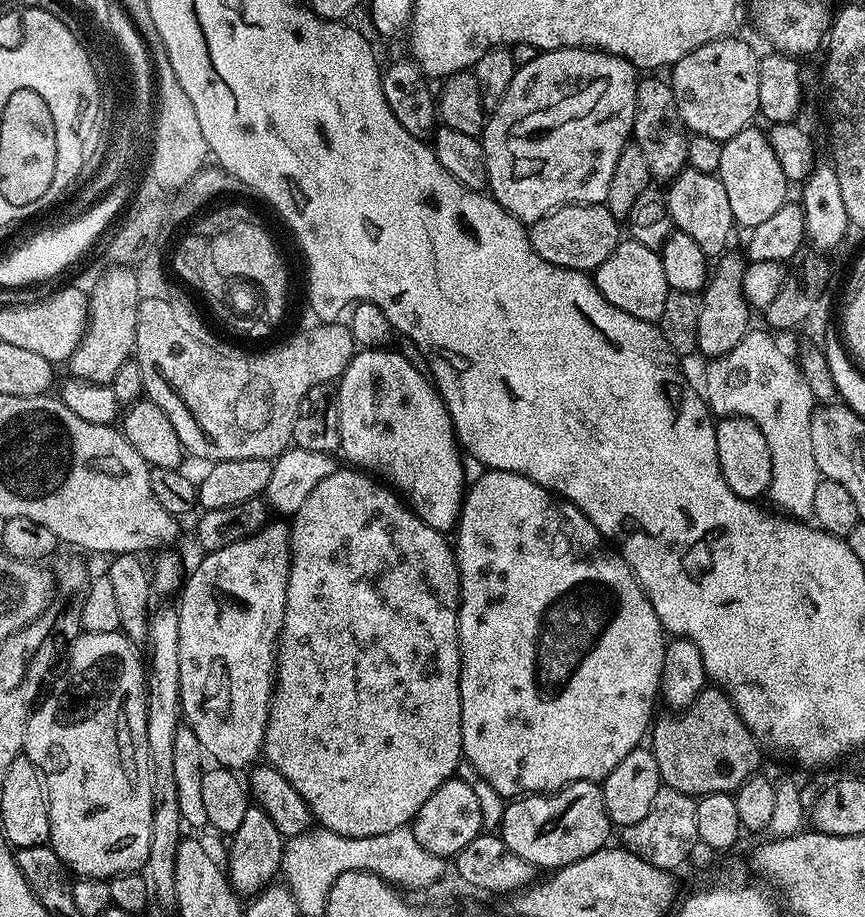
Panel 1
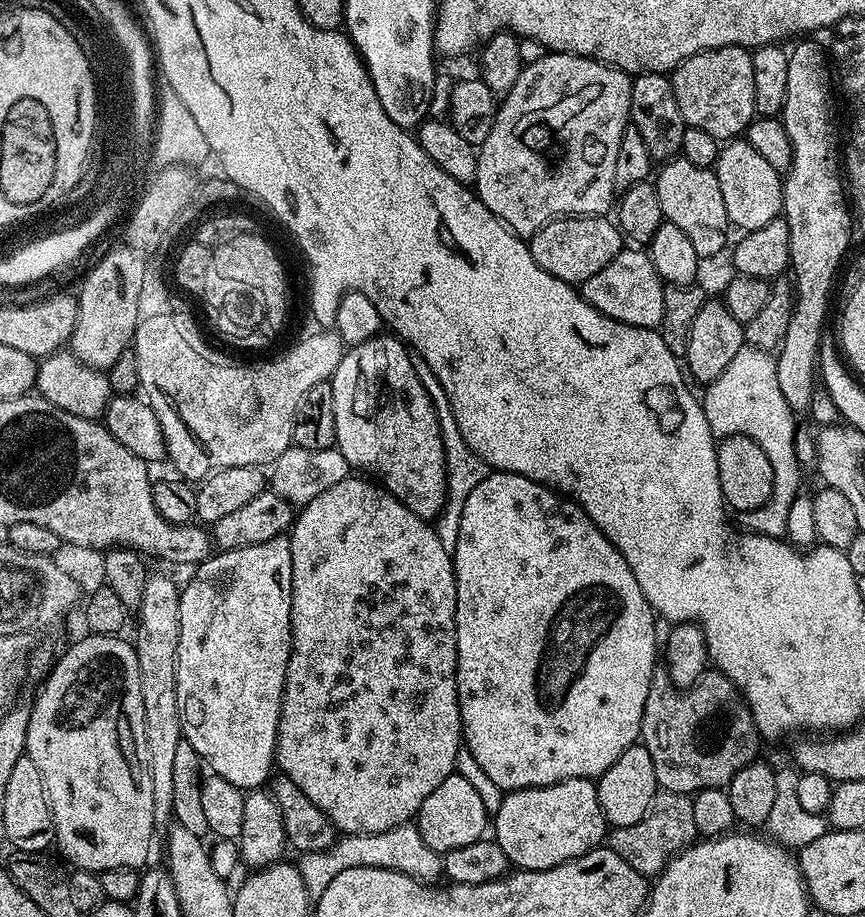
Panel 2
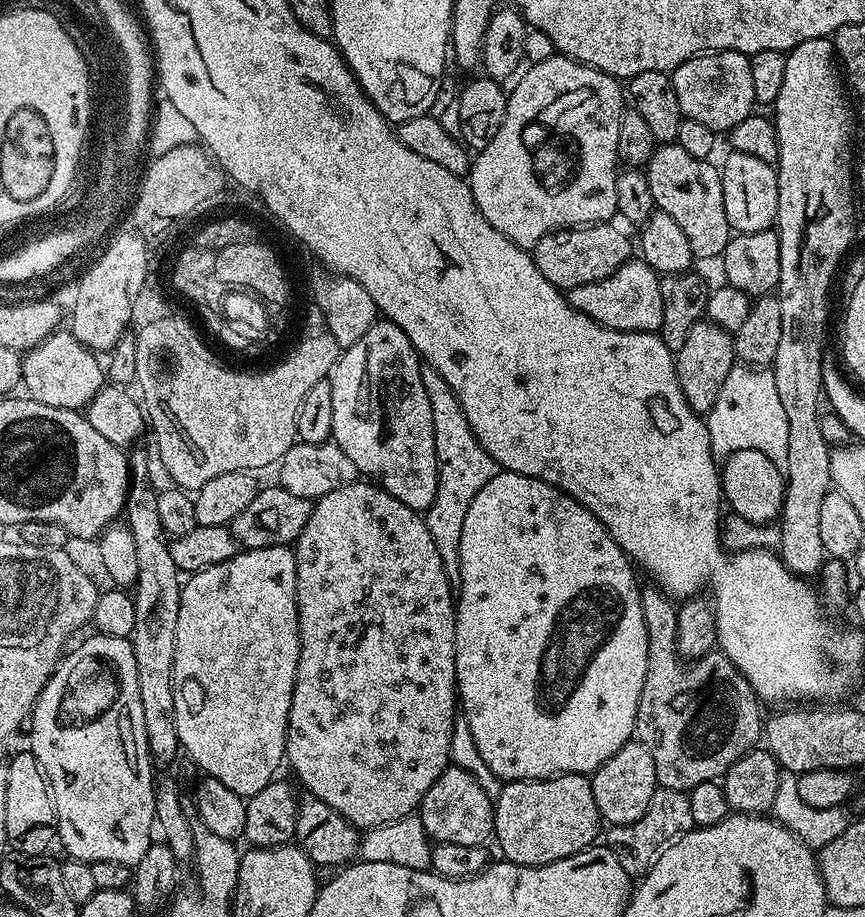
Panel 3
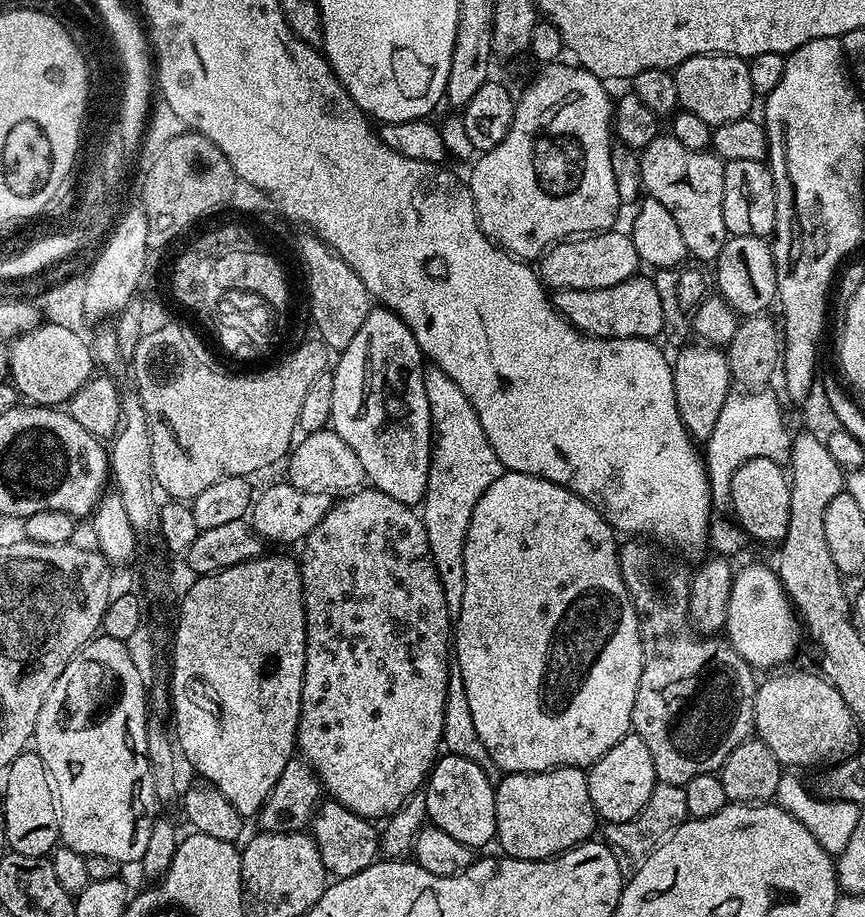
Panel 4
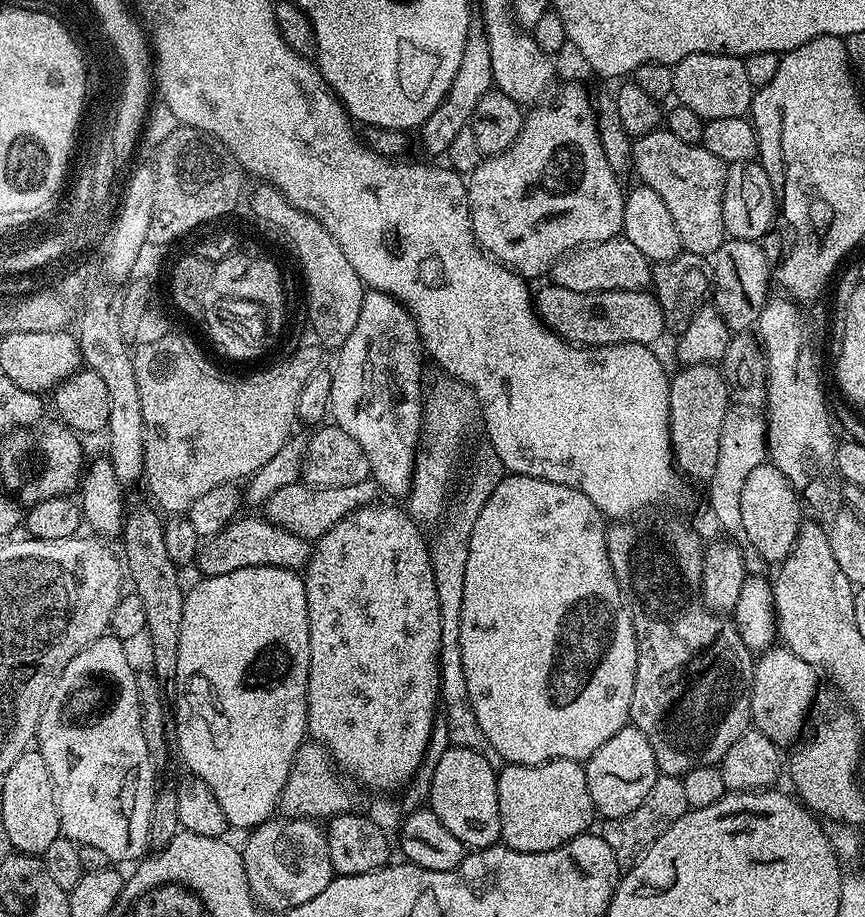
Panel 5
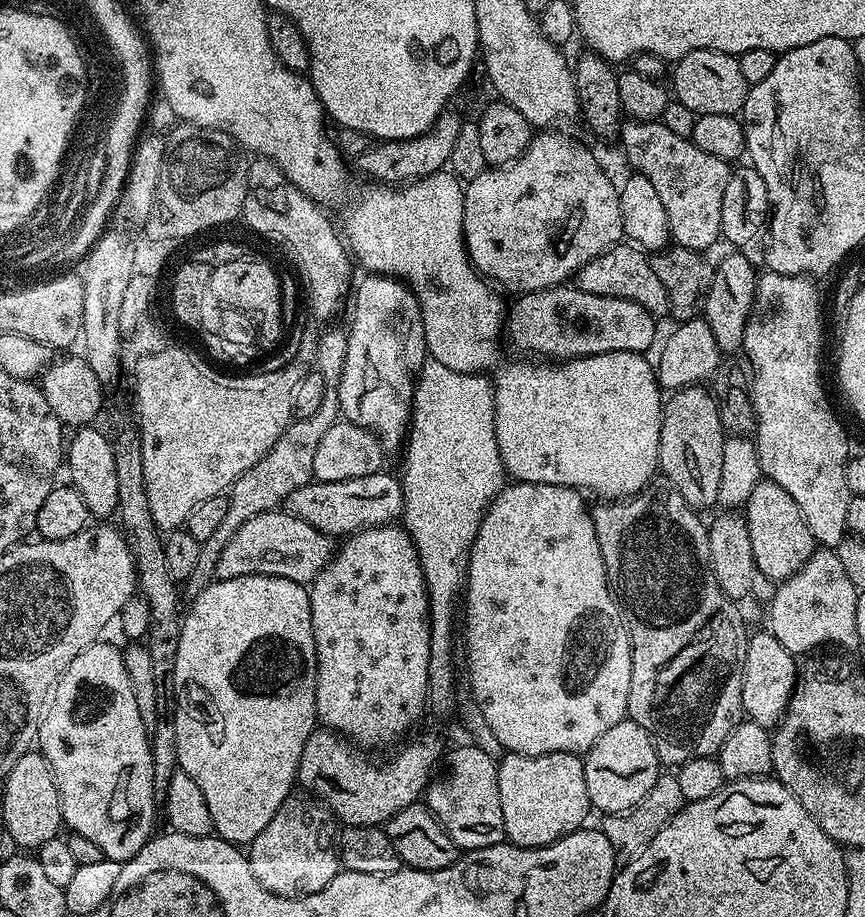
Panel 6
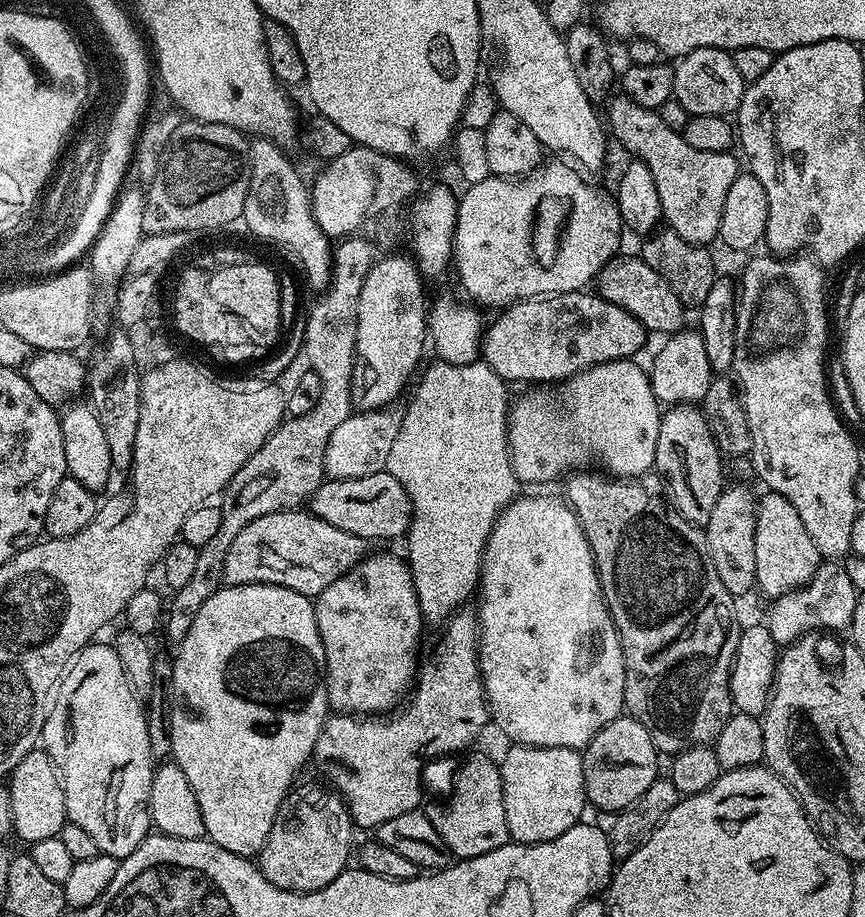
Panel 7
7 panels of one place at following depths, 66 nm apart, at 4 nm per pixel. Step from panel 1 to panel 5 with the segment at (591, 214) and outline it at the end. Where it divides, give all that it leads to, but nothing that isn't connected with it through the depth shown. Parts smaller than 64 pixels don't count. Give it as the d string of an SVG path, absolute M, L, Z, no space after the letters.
M623 234L590 244L560 257L552 266L551 283L559 288L575 292L638 292L647 289L652 282L652 264Z

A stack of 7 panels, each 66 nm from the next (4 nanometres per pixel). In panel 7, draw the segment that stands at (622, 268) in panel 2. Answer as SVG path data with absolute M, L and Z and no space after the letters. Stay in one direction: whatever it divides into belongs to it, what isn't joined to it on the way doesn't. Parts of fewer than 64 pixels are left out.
M581 290L578 292L563 292L557 296L532 296L529 300L517 300L514 304L509 304L507 308L499 313L500 316L496 321L489 323L485 327L482 337L482 360L490 366L490 370L494 370L494 374L498 374L504 381L512 382L512 380L521 380L522 383L528 384L524 386L548 386L551 380L555 382L563 382L577 376L580 372L585 372L588 368L593 368L595 364L605 364L611 360L627 360L635 357L636 351L644 344L644 336L646 330L642 326L642 322L638 322L638 318L634 318L634 314L630 314L626 310L622 310L622 306L614 306L614 302L610 302L605 296L597 294L592 290Z

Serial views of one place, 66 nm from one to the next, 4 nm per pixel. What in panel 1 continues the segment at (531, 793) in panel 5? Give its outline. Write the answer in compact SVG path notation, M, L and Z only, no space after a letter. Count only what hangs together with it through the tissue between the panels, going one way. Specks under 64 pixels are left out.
M575 780L556 792L529 794L505 803L498 835L518 858L530 862L537 870L555 870L605 847L609 843L608 831L613 828L604 805L603 787L590 780Z

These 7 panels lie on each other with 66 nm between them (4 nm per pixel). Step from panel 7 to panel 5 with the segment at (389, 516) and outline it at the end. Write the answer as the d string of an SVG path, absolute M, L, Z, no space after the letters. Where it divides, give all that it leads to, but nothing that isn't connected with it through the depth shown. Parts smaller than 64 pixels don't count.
M371 478L354 482L354 486L341 488L314 488L311 484L297 482L290 486L282 486L282 490L270 494L268 501L262 505L262 512L272 524L298 534L303 540L315 542L338 522L345 520L351 512L377 503L376 494L378 495L378 487Z

